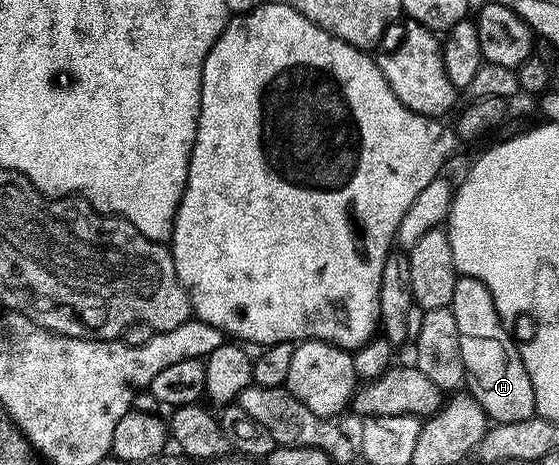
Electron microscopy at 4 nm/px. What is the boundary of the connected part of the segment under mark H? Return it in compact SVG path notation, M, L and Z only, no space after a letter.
M461 275L454 286L450 307L454 322L458 322L467 391L482 406L489 421L504 424L522 422L535 416L536 399L530 374L522 362L512 333L500 321L490 290L486 290L478 278Z

